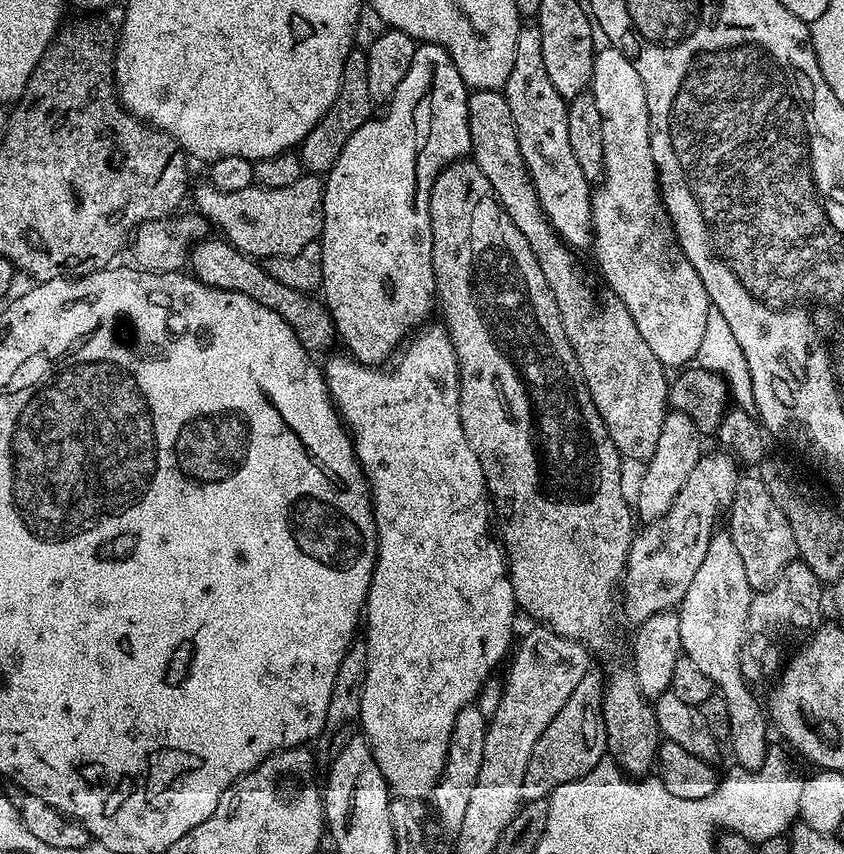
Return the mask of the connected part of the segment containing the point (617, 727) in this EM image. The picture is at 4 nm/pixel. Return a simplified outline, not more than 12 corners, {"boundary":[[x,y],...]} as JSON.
{"boundary":[[631,667],[606,680],[607,755],[625,776],[656,768],[653,701]]}

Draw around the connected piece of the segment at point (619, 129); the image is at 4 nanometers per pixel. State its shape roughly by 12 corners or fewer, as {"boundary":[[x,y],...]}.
{"boundary":[[594,58],[602,183],[591,251],[665,365],[691,365],[710,301],[660,196],[646,90]]}

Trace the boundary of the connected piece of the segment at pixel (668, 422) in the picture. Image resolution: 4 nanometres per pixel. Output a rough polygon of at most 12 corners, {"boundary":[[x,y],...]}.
{"boundary":[[669,411],[646,461],[634,508],[670,510],[702,455],[700,429]]}

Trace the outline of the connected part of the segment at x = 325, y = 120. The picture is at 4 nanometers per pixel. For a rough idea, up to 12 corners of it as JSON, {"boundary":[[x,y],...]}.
{"boundary":[[368,54],[342,66],[338,98],[298,145],[308,174],[327,174],[350,134],[373,119]]}

